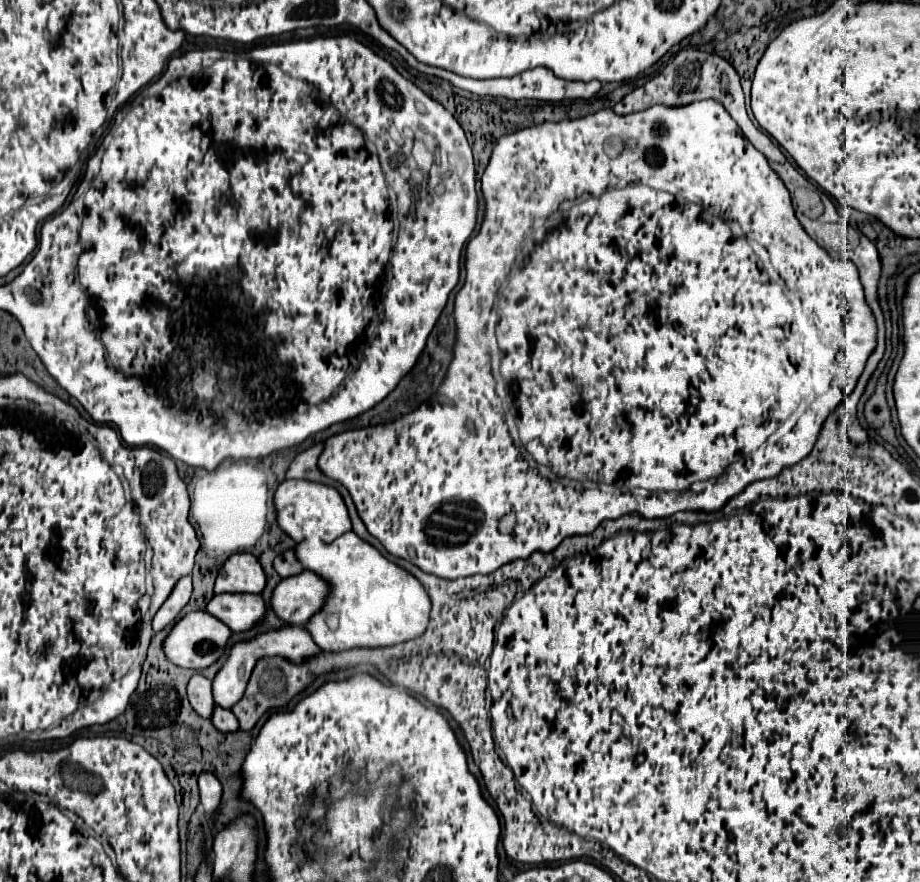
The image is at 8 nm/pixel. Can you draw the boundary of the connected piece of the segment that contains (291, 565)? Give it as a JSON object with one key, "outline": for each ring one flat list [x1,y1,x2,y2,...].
{"outline":[[285,552,285,554,275,558,275,570,279,572,281,578,287,578,287,576,301,574,303,566,299,564,299,560,297,560,297,556,293,552]]}

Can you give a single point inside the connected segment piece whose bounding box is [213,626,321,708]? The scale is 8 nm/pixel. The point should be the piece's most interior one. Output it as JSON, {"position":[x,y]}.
{"position":[293,643]}

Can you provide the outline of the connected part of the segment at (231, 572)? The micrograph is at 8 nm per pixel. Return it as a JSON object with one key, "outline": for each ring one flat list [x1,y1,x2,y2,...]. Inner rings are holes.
{"outline":[[233,554,225,566,221,568,215,594,221,592,247,592,247,594,261,594,267,584,265,572,253,554]]}

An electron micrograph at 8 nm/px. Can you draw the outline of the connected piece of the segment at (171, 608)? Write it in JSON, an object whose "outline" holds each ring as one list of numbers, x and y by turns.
{"outline":[[185,576,183,580,179,580,177,588,171,592,171,596,165,600,165,604,159,608,159,612,153,618,153,630,161,632,167,624,171,624,179,612,185,608,185,604,191,598,191,576]]}

